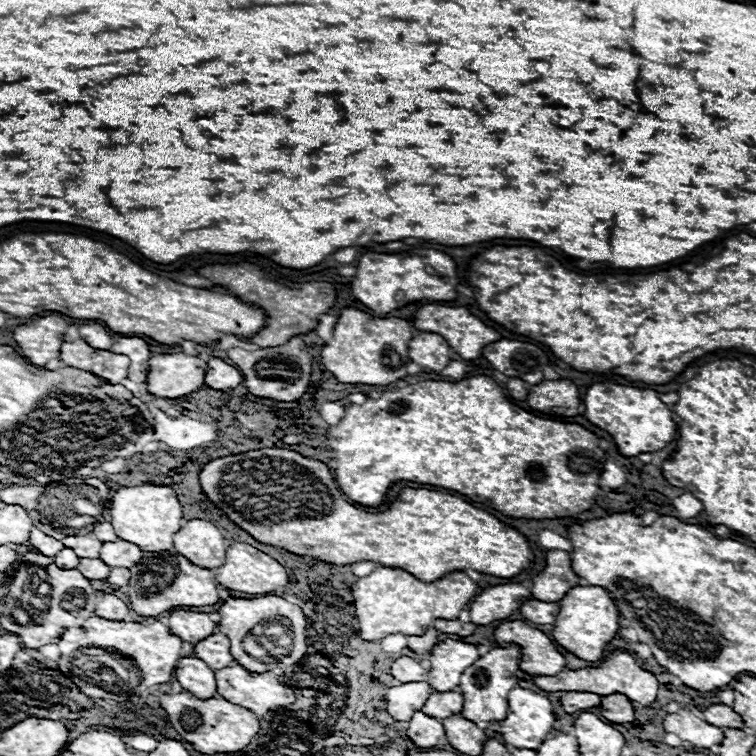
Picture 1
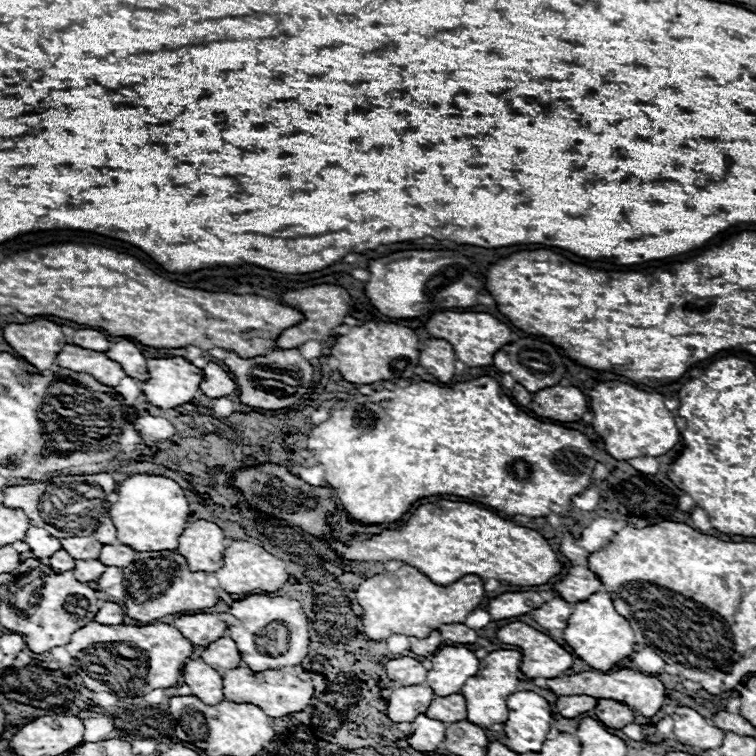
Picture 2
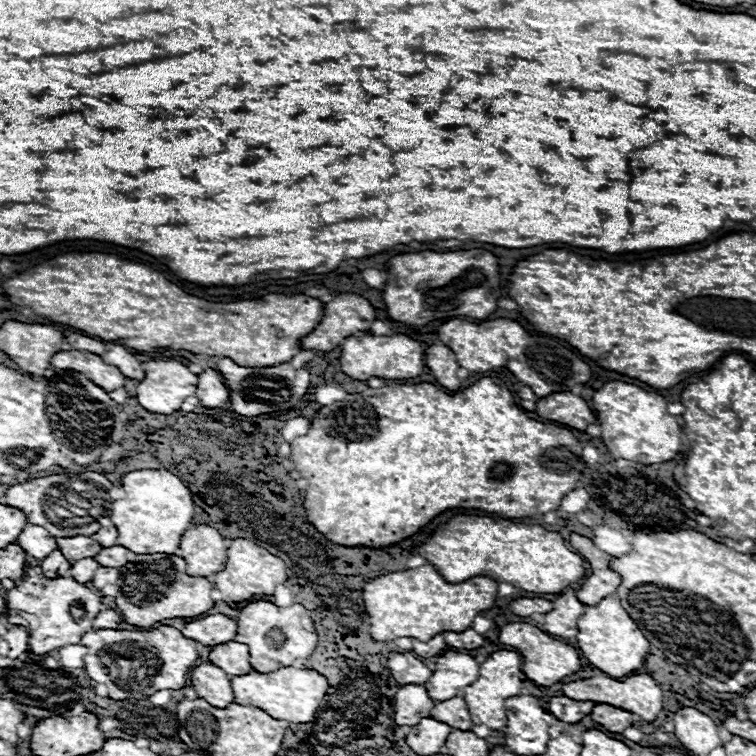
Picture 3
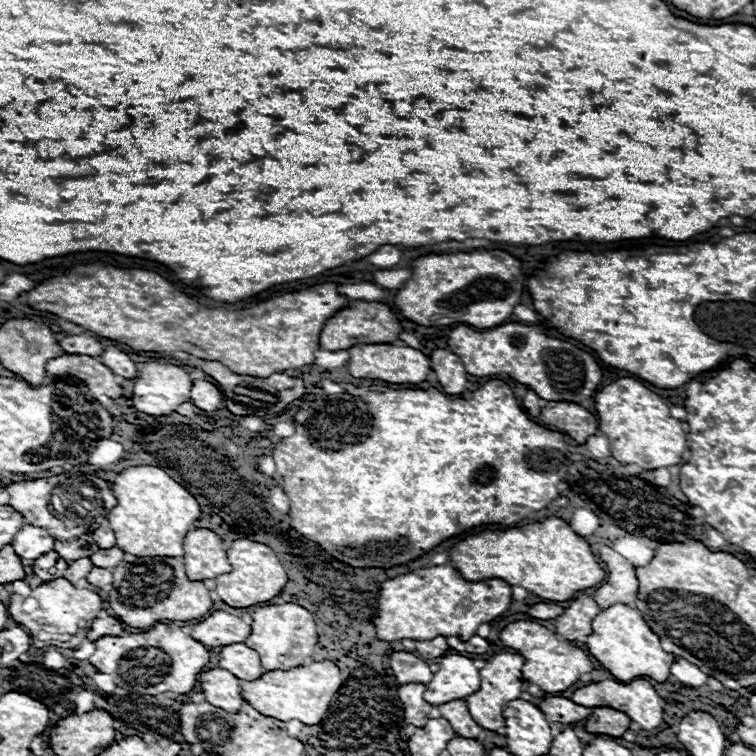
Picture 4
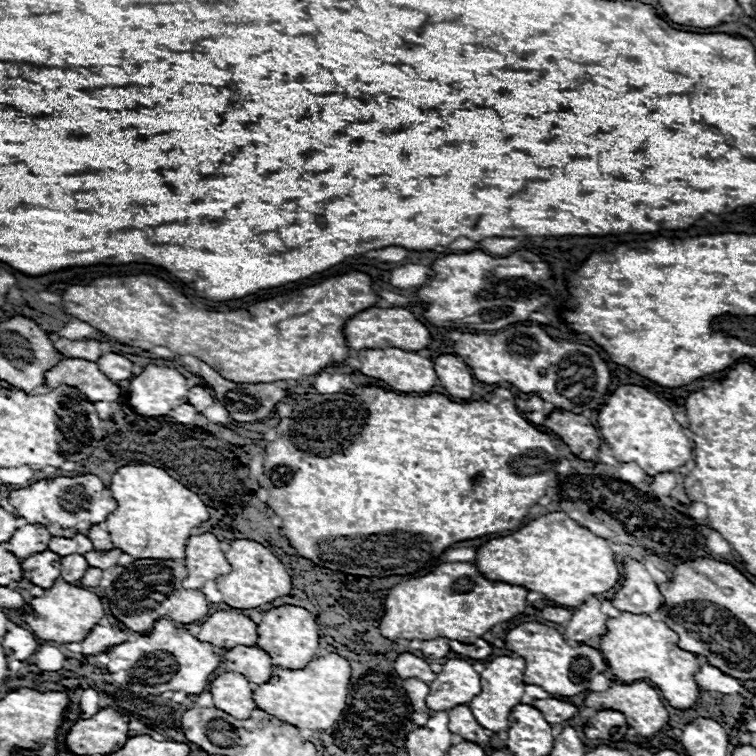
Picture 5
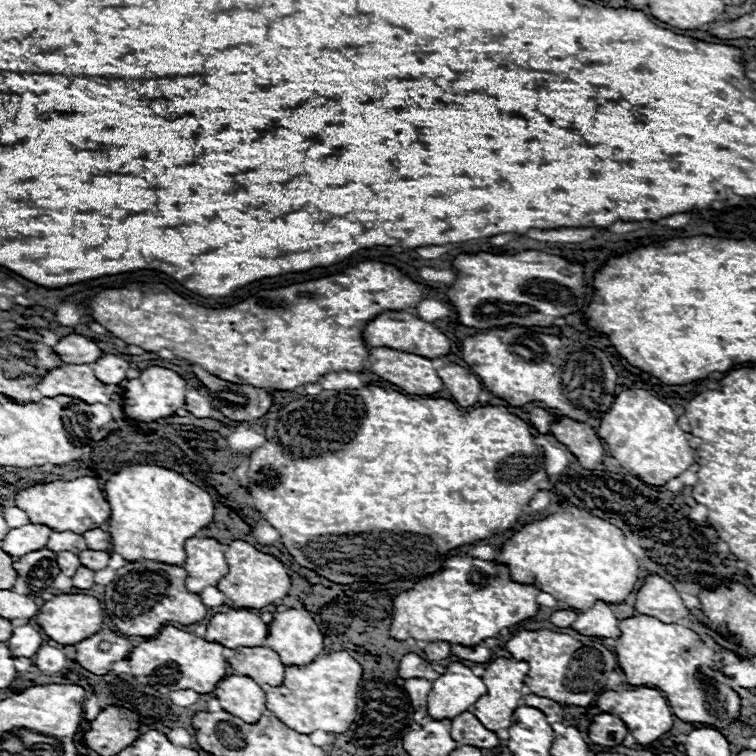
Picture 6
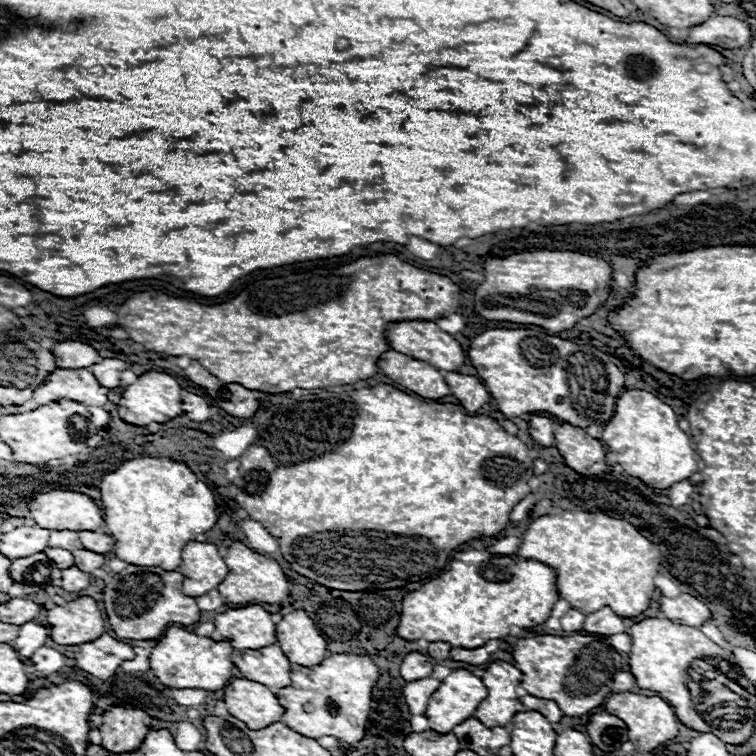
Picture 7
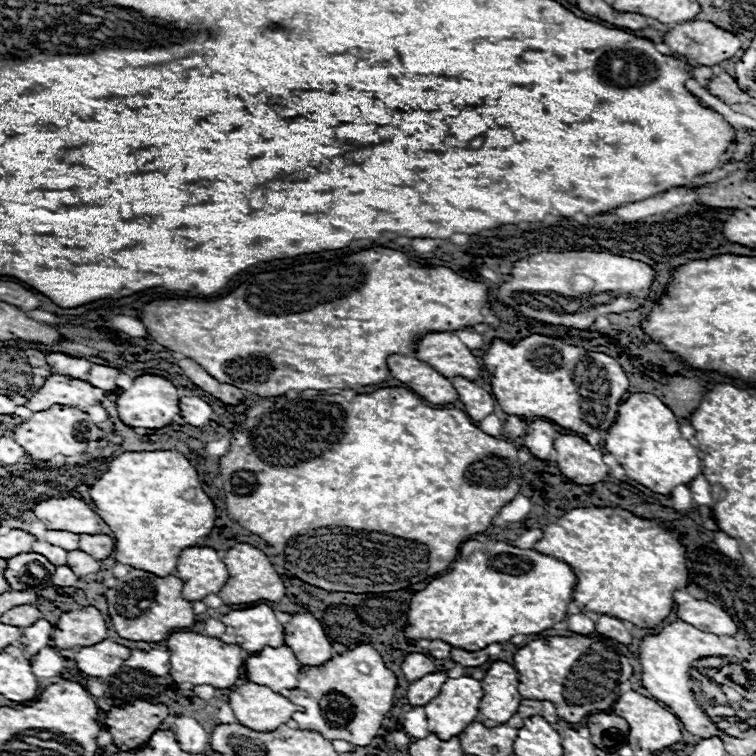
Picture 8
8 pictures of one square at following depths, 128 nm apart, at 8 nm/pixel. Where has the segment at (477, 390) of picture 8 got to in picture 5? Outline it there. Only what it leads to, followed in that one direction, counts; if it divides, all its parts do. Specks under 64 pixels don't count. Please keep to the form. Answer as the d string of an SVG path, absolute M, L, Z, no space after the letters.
M442 354L434 360L434 370L438 374L440 384L446 388L446 392L452 398L460 398L460 400L472 398L474 376L470 374L470 368L462 360L450 354Z

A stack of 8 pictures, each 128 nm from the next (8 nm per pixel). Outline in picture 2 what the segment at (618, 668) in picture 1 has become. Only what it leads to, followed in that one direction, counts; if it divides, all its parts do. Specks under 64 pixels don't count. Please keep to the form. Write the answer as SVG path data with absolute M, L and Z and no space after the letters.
M622 668L616 672L580 672L574 676L560 676L560 678L550 678L548 686L552 692L556 694L564 694L564 696L594 696L594 698L612 698L618 702L624 702L626 706L630 706L632 710L640 712L642 716L650 718L654 716L664 702L664 684L650 674L642 674L642 672L634 672L630 668Z

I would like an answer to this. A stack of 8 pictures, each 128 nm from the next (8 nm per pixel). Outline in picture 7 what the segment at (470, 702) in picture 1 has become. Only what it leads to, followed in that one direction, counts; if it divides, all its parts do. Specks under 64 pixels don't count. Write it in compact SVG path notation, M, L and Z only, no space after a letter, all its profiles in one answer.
M492 662L482 676L482 682L488 688L488 696L478 704L474 718L482 720L486 728L506 726L512 720L514 712L522 710L522 704L516 694L520 676L522 672L508 662Z

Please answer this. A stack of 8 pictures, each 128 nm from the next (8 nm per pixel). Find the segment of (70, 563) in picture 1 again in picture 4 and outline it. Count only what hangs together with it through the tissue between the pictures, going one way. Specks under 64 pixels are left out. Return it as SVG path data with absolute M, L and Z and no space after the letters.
M48 552L46 556L36 558L32 566L36 570L46 570L46 572L54 572L56 570L56 576L62 576L62 570L66 568L66 560L62 560L60 554L56 554L56 552Z

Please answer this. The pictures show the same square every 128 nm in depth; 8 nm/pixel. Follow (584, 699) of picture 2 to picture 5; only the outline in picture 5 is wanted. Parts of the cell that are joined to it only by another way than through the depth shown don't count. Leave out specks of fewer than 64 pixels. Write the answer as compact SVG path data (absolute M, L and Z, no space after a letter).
M556 698L534 700L532 704L534 704L534 708L538 708L546 716L546 720L550 720L550 724L562 724L578 712L576 706L572 706L568 702L562 702L562 700L556 700Z

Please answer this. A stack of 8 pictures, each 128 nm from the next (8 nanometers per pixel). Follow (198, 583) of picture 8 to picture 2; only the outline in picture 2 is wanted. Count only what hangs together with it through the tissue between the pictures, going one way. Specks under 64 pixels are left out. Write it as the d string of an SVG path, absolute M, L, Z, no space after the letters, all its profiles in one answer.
M196 520L178 538L178 554L186 558L192 572L216 572L222 568L226 550L226 536L214 522Z

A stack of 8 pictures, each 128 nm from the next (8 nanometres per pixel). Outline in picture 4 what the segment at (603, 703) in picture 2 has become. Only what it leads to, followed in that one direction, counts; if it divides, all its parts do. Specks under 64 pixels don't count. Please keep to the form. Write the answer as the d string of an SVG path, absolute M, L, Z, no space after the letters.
M594 708L592 714L586 718L586 732L590 734L608 734L608 736L622 736L630 728L630 718L614 708Z

